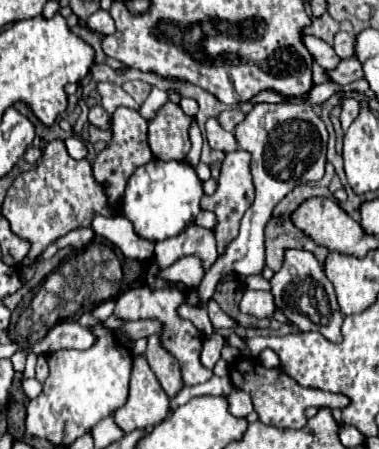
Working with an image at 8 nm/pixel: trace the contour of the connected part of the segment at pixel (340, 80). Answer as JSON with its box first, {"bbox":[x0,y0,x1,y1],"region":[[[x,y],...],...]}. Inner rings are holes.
{"bbox":[327,54,363,84],"region":[[[353,54],[351,58],[341,60],[341,64],[339,64],[335,70],[327,72],[327,76],[329,76],[333,82],[337,82],[337,84],[349,84],[349,82],[353,82],[353,80],[363,78],[363,66],[359,66],[359,60],[357,60],[355,54]]]}

